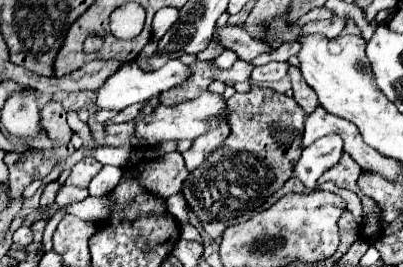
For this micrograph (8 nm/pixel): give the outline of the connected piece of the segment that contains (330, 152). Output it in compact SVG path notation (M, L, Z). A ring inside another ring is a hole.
M330 133L314 141L308 149L302 151L294 167L294 177L298 177L308 189L316 189L318 177L334 167L342 157L342 137Z

